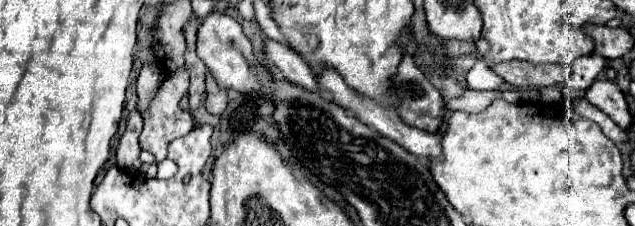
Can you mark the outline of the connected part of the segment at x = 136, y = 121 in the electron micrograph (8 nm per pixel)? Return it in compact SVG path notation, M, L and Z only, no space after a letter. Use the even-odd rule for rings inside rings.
M133 110L129 120L127 120L127 130L121 136L121 142L117 146L117 166L125 168L129 172L139 172L141 166L143 166L143 162L139 160L139 154L141 154L141 148L139 148L139 124L141 124L139 112Z

